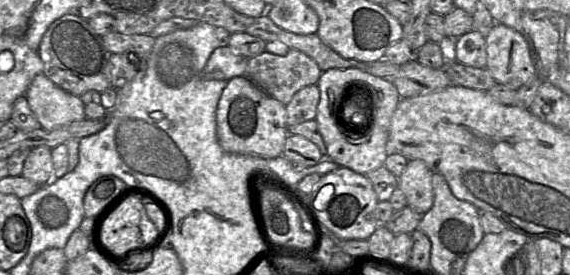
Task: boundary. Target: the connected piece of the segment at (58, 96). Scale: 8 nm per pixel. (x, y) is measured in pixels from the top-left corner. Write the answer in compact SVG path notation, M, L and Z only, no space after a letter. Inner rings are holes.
M43 73L34 76L24 96L46 130L85 119L85 104L80 97L61 89Z

